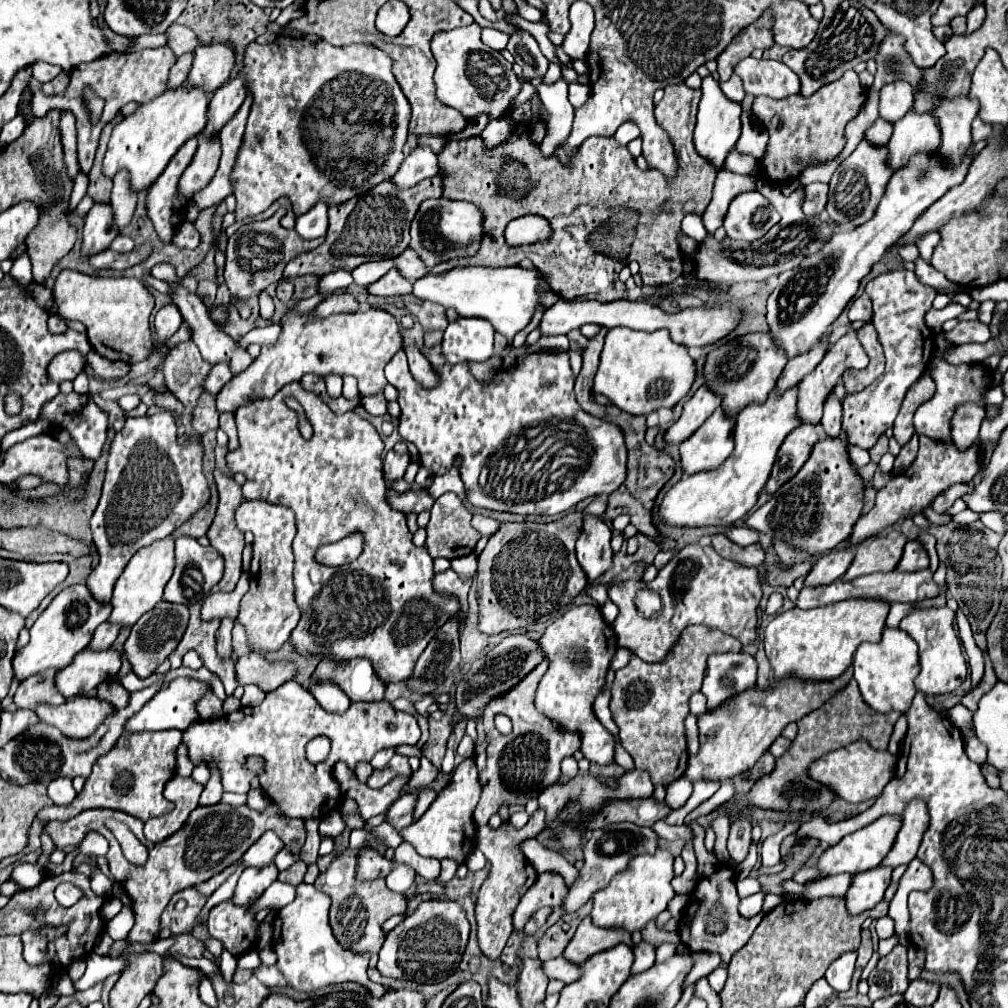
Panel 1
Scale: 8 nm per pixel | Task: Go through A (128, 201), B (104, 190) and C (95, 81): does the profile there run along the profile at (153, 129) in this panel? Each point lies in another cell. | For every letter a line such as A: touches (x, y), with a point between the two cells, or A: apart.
A: touches (127, 179)
B: touches (103, 158)
C: touches (155, 98)

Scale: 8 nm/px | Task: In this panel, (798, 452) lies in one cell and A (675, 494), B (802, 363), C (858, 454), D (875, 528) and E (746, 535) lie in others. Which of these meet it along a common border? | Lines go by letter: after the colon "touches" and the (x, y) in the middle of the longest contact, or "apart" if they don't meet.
A: touches (776, 455)
B: apart
C: apart
D: apart
E: apart

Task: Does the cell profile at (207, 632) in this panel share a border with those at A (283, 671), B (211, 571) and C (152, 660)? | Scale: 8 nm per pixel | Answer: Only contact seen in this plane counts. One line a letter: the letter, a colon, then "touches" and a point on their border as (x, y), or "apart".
A: touches (235, 674)
B: touches (195, 602)
C: touches (184, 631)

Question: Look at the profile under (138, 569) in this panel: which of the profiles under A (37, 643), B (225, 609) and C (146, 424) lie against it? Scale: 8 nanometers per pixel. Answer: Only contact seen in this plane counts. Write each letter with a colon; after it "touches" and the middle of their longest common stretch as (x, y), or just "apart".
A: touches (110, 612)
B: apart
C: touches (128, 563)

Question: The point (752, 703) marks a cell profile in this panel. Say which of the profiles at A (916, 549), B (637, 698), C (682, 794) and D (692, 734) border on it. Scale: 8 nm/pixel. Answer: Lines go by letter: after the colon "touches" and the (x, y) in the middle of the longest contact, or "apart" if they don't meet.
A: apart
B: touches (686, 765)
C: touches (688, 779)
D: touches (698, 737)

